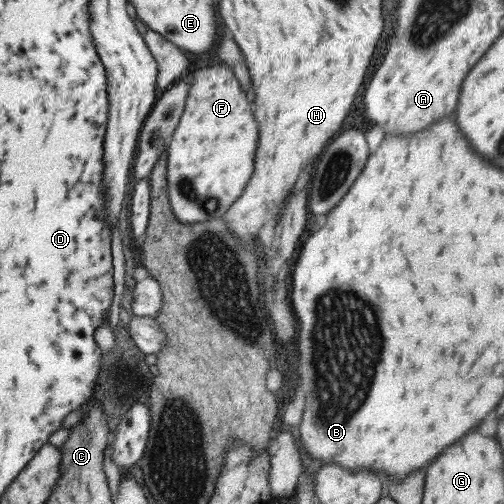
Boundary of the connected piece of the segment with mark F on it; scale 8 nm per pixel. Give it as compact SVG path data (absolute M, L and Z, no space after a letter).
M213 66L193 74L185 110L165 150L167 204L179 223L222 219L243 194L253 172L257 148L257 124L245 98L245 92L239 88L229 68Z

